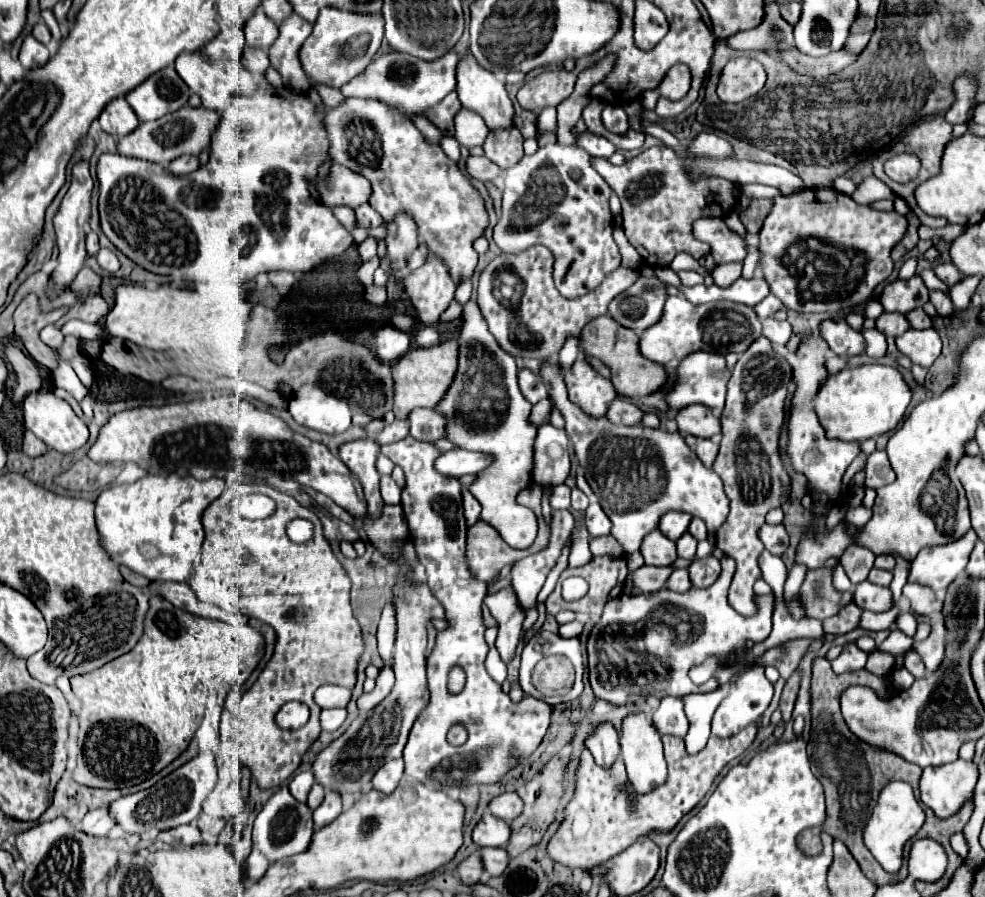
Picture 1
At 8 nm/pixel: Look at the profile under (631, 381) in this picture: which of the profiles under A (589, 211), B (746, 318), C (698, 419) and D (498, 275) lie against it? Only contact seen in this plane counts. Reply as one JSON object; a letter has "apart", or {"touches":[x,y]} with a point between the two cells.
{"A":"apart","B":{"touches":[644,355]},"C":"apart","D":{"touches":[589,322]}}

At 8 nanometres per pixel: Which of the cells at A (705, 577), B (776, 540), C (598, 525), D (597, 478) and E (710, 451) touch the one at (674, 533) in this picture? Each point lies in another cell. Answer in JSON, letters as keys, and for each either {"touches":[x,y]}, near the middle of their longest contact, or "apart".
{"A":"apart","B":"apart","C":"apart","D":{"touches":[670,511]},"E":"apart"}

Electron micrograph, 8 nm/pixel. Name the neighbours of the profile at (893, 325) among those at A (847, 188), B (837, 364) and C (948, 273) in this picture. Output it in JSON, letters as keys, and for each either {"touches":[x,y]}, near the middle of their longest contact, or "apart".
{"A":"apart","B":"apart","C":"apart"}

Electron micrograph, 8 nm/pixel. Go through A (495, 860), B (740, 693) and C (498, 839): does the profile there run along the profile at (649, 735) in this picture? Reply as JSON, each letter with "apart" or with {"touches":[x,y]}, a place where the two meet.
{"A":"apart","B":"apart","C":"apart"}

